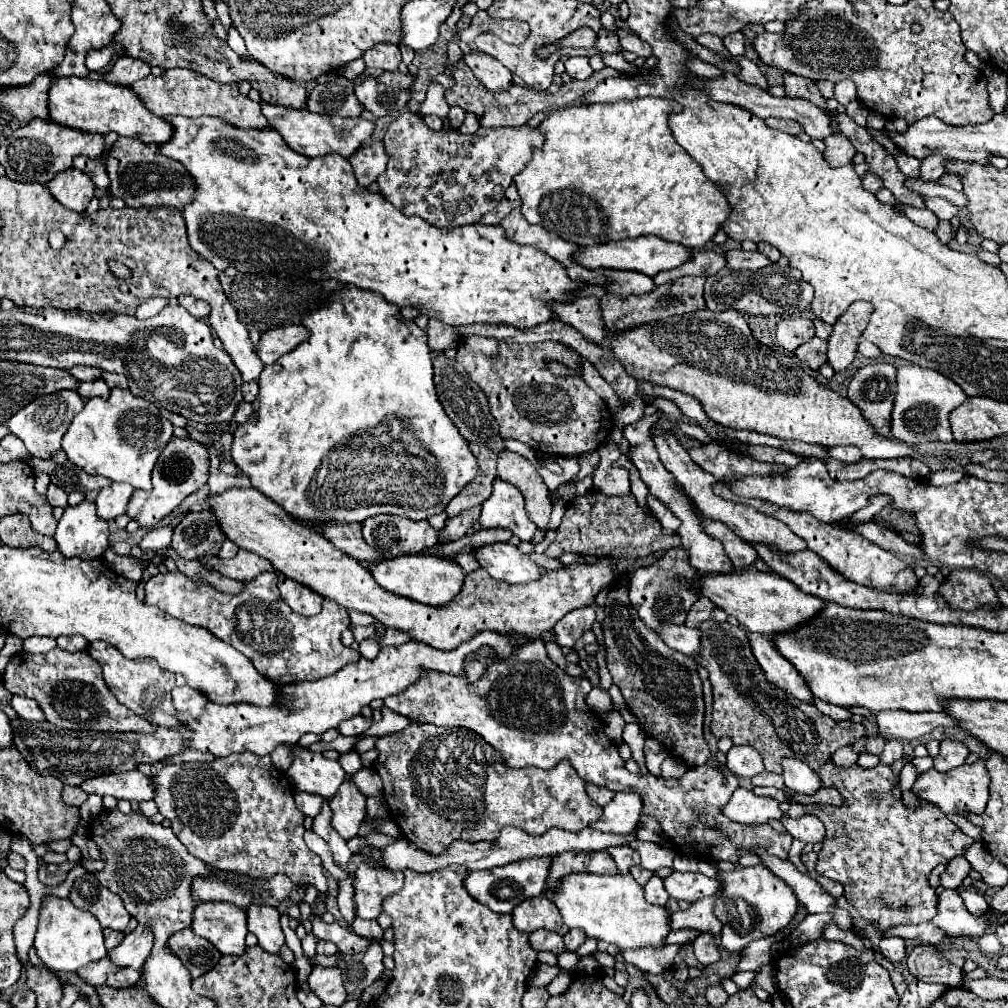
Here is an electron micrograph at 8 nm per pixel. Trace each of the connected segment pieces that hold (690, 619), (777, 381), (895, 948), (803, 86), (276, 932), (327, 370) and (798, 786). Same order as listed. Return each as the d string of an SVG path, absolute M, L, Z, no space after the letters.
M701 597L701 599L691 607L691 611L689 611L687 619L685 619L685 625L697 629L697 627L699 627L703 621L707 621L707 619L725 621L725 619L727 619L727 613L725 613L723 609L715 607L709 599L703 599L703 597Z
M579 297L579 299L575 299L573 303L551 303L551 307L553 307L553 317L557 317L557 319L561 319L561 321L565 321L565 323L571 323L571 325L573 325L577 331L581 331L587 339L591 339L591 341L595 341L595 343L601 343L603 347L613 349L613 351L615 351L615 357L625 365L625 369L627 369L629 375L633 375L635 379L647 379L647 381L651 381L651 383L655 383L655 385L659 383L659 385L663 385L663 387L679 389L679 391L683 391L683 393L687 393L687 395L699 399L701 405L705 407L707 415L709 415L713 421L721 423L723 427L759 431L759 433L767 433L767 435L773 435L773 437L779 437L779 439L797 439L797 441L805 441L805 443L827 445L827 447L833 447L833 445L855 445L855 447L861 449L861 453L863 453L867 459L895 459L895 457L911 455L911 453L907 451L907 443L893 441L891 437L887 437L887 439L877 437L877 435L873 433L873 429L869 427L869 423L861 417L861 411L859 411L849 399L845 399L845 397L841 397L839 393L835 393L835 391L823 387L823 385L809 373L807 367L795 365L795 361L791 361L791 359L781 359L781 355L779 355L777 351L773 351L773 349L761 345L761 343L753 337L753 333L751 333L747 321L745 321L745 317L743 317L741 313L733 311L733 309L717 311L717 313L715 313L715 311L709 311L709 309L703 309L703 311L695 311L695 313L689 313L689 315L671 317L671 319L655 321L655 323L649 323L649 325L641 325L641 327L635 327L633 331L627 331L627 333L621 333L621 335L607 335L607 333L603 331L603 323L601 323L601 315L599 315L599 299L597 299L597 297Z
M901 937L881 939L877 949L881 951L881 955L883 955L883 957L887 957L887 959L889 959L889 961L893 961L893 963L897 963L897 961L905 959L905 955L907 955L907 951L905 951L905 941L903 941Z
M781 71L781 77L783 77L785 93L789 97L805 97L811 103L815 103L817 107L825 109L825 99L811 79L805 79L805 77L799 77L799 75L787 75L787 71Z
M251 905L247 909L247 921L247 927L259 939L259 945L265 947L265 951L277 955L279 949L285 945L285 935L279 923L279 911L273 907Z
M345 285L345 291L337 291L329 303L303 319L303 325L309 329L309 339L303 341L291 353L279 357L273 365L267 365L259 377L259 397L253 401L253 415L235 429L231 457L233 463L251 479L251 485L263 495L271 497L283 509L289 509L289 515L295 521L307 523L307 527L317 527L321 523L359 523L367 517L389 513L409 519L427 519L429 515L441 513L453 497L459 495L475 477L477 477L477 457L469 449L469 441L461 437L455 423L445 415L441 407L435 383L433 383L433 361L427 347L427 333L415 325L415 321L404 320L398 305L387 303L385 297L377 293L363 291L355 285Z
M783 759L781 763L783 763L785 785L791 791L805 793L805 795L813 795L813 793L819 791L821 779L817 779L817 773L813 769L809 769L803 761L799 761L799 759Z

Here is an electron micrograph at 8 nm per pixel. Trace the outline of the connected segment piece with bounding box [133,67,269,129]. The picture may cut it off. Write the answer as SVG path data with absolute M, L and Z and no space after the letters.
M169 69L161 77L147 75L145 79L133 83L133 91L145 101L145 107L155 115L183 115L183 117L201 117L211 115L227 121L233 127L241 129L267 129L269 121L261 115L261 103L251 101L247 95L241 95L237 83L217 83L213 79L205 79L205 75L197 75L191 69Z

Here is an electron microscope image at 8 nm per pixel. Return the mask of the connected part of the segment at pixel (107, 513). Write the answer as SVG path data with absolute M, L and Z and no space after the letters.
M111 483L109 487L101 489L97 495L97 513L105 519L111 521L117 515L123 515L129 503L129 497L135 489L129 483Z

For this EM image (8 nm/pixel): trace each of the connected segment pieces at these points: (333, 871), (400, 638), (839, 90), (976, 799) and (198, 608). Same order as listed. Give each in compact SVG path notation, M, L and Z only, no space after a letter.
M306 830L304 833L304 840L309 849L319 855L323 867L331 876L333 876L337 881L347 878L347 873L335 865L329 846L323 839L316 835L312 830Z
M385 629L383 639L381 639L381 647L392 646L396 647L407 641L407 633L403 631L395 631L395 629Z
M851 79L839 81L839 83L835 85L835 99L837 99L839 103L843 103L843 105L855 101L855 99L857 99L857 87L855 87L855 83L853 83Z
M979 759L973 765L961 765L955 767L953 771L947 773L939 773L937 769L929 769L921 775L917 775L911 793L915 793L917 797L937 805L941 811L945 811L945 815L959 815L963 811L973 811L973 813L983 813L989 801L989 775L985 771L985 759Z
M181 571L165 575L159 573L145 583L145 603L163 609L175 619L205 627L215 637L247 655L259 673L269 675L269 679L277 683L323 679L361 659L359 651L343 645L341 641L343 629L351 627L347 609L325 599L319 615L301 617L283 603L277 591L275 573L263 573L245 583L245 591L241 595L227 595L207 585L195 585Z

